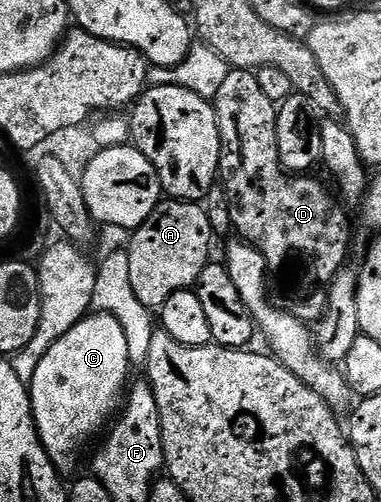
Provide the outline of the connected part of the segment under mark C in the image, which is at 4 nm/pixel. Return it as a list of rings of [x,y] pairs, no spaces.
[[[94,312],[83,316],[80,322],[76,322],[76,326],[72,326],[72,330],[68,330],[68,334],[61,336],[47,350],[44,358],[40,358],[28,386],[30,405],[40,442],[59,473],[67,474],[66,472],[72,471],[78,464],[82,447],[98,431],[101,433],[107,427],[106,419],[110,416],[110,407],[113,406],[118,391],[127,387],[126,375],[130,371],[132,365],[128,354],[128,338],[124,338],[120,322],[116,322],[116,318],[112,318],[107,312]]]

